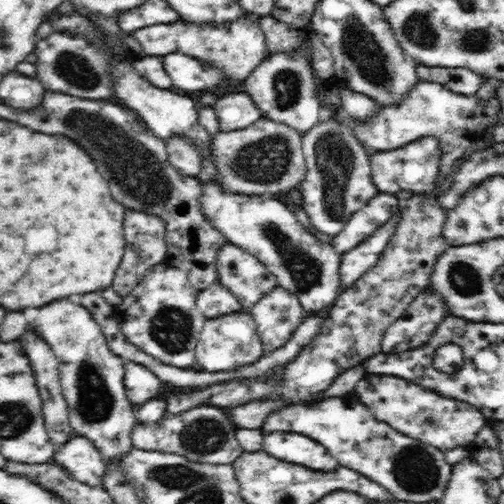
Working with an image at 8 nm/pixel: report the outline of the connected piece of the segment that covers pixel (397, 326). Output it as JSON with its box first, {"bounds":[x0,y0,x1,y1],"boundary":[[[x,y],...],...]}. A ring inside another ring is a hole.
{"bounds":[380,287,452,355],"boundary":[[[427,287],[414,298],[410,306],[405,310],[405,313],[386,329],[386,332],[383,334],[380,351],[384,354],[399,355],[422,346],[430,340],[436,327],[448,315],[452,314],[447,312],[446,303],[435,292],[431,292],[431,288]]]}

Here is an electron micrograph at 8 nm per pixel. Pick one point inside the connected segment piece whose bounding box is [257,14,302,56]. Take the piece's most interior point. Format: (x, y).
(279, 35)

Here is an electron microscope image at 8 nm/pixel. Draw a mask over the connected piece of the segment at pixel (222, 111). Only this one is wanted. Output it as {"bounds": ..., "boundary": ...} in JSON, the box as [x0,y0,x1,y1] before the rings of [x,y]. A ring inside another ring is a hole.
{"bounds":[212,92,262,132],"boundary":[[[234,92],[218,100],[212,108],[219,122],[222,132],[236,131],[253,125],[262,112],[247,92]]]}

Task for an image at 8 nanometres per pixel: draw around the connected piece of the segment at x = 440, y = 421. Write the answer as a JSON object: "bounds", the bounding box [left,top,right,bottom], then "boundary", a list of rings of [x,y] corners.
{"bounds":[354,373,487,453],"boundary":[[[367,373],[356,384],[354,393],[372,411],[376,420],[384,420],[398,433],[439,448],[443,453],[452,448],[468,448],[478,432],[487,426],[487,419],[472,405],[388,374]]]}

